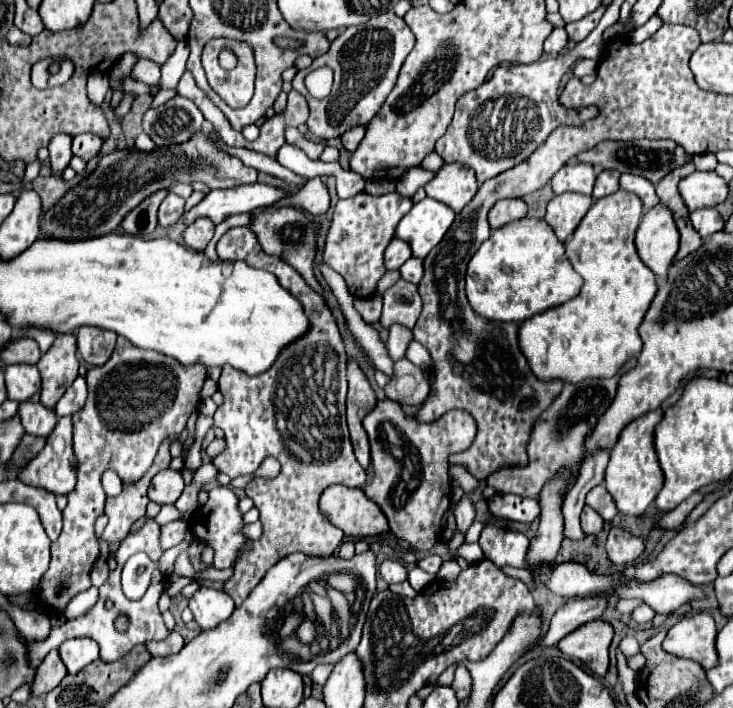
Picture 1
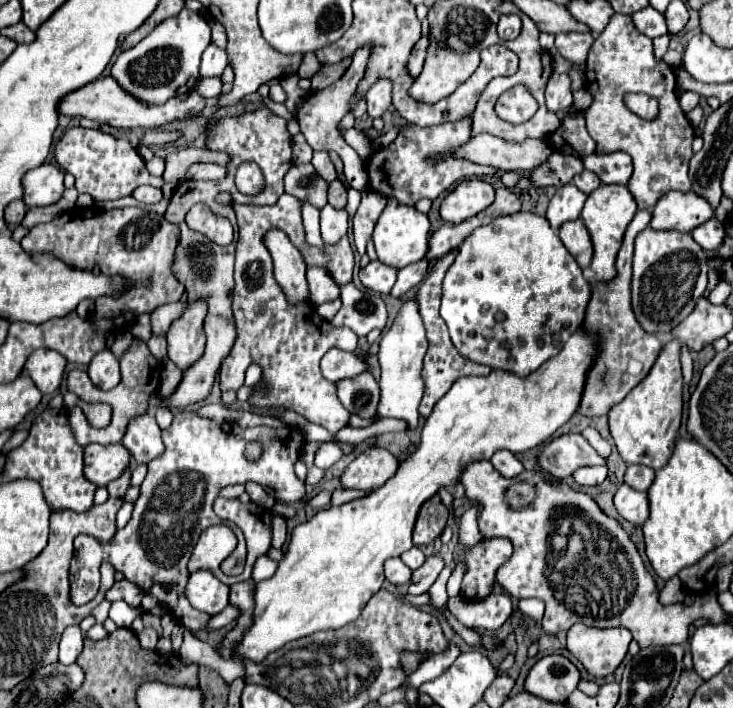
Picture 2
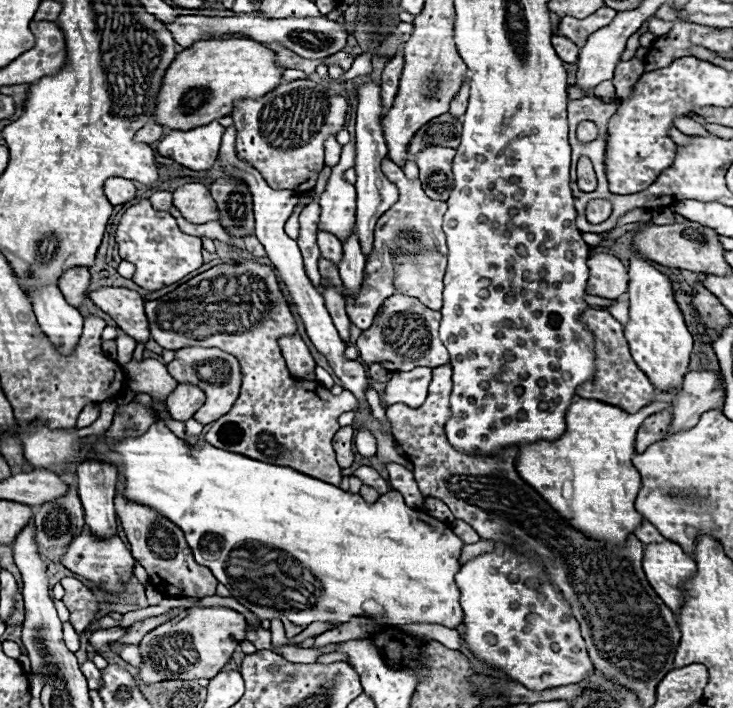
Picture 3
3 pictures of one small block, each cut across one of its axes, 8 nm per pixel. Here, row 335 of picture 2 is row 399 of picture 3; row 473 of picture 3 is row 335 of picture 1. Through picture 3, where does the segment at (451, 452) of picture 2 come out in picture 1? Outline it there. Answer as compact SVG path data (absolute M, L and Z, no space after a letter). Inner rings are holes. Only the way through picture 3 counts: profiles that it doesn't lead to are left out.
M618 190L602 200L596 200L582 218L580 226L574 230L574 234L566 240L566 256L572 262L574 270L584 278L580 294L562 306L528 318L526 322L522 322L518 332L520 350L538 380L580 384L590 378L610 378L628 358L638 356L638 352L642 350L642 340L636 328L656 294L656 276L636 254L634 232L640 224L640 218L642 202L638 200L638 196Z

